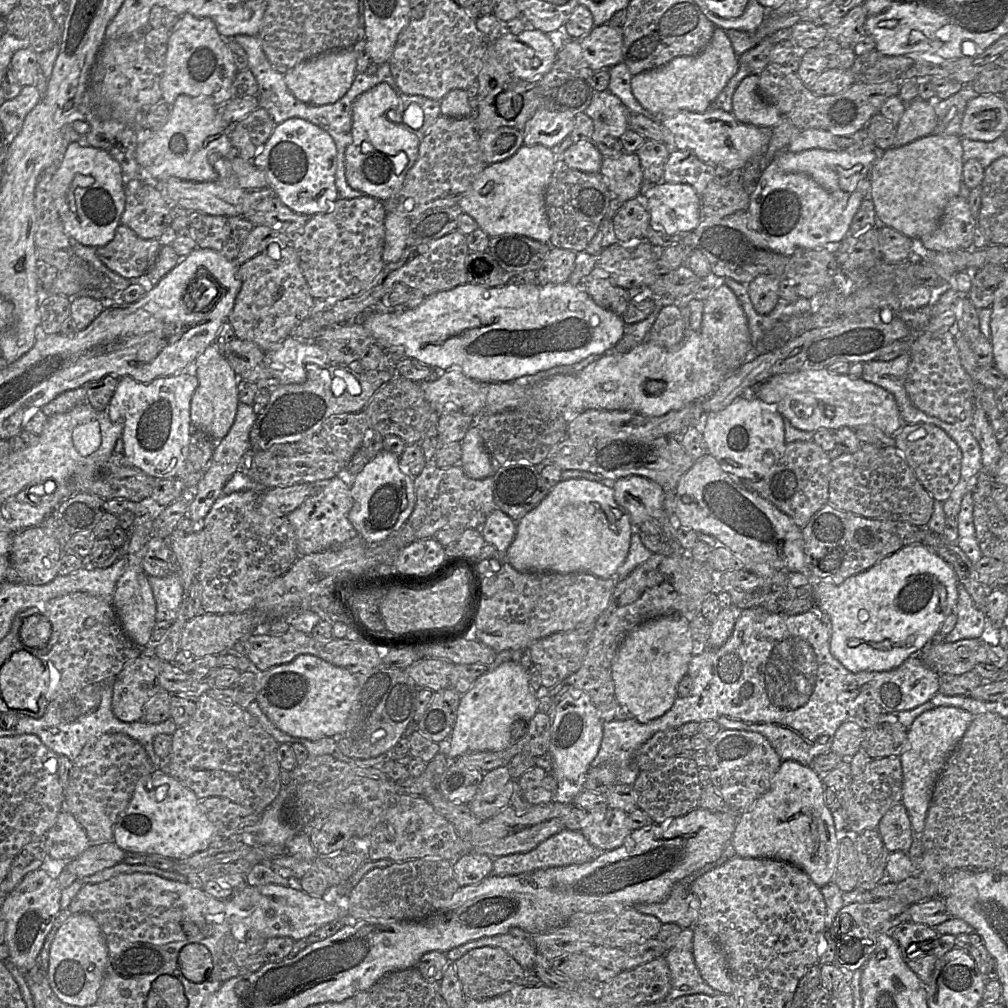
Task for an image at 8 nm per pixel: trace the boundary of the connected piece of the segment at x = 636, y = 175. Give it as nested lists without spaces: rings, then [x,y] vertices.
[[[623,152],[618,158],[604,158],[600,174],[613,195],[626,202],[644,192],[645,182],[636,153]]]

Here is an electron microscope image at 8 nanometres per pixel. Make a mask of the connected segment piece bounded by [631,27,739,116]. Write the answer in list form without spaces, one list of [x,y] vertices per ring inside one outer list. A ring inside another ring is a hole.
[[[716,27],[706,48],[694,56],[679,56],[658,68],[633,76],[631,90],[641,106],[655,116],[679,111],[703,113],[711,107],[730,79],[737,73],[736,55],[725,30]]]

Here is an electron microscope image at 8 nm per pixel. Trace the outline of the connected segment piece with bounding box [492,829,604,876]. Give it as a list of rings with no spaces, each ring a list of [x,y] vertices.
[[[564,829],[541,842],[529,852],[514,853],[495,858],[492,874],[496,876],[509,876],[551,867],[583,864],[596,859],[603,852],[591,845],[581,831]]]

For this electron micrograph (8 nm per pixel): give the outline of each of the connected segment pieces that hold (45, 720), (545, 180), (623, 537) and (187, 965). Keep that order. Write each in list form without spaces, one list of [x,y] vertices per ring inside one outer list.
[[[108,677],[98,683],[84,688],[63,690],[53,701],[50,701],[40,718],[19,716],[15,726],[18,734],[34,734],[52,751],[74,761],[81,753],[87,741],[94,736],[106,733],[123,733],[138,741],[146,750],[156,771],[161,771],[162,759],[156,756],[153,741],[159,734],[172,736],[178,726],[172,719],[162,723],[150,724],[143,721],[126,723],[120,721],[112,710],[112,699],[116,677]]]
[[[543,145],[522,147],[507,160],[489,164],[476,177],[470,189],[458,203],[462,211],[471,216],[490,238],[504,234],[523,235],[541,243],[550,244],[551,229],[545,208],[545,194],[551,181],[558,156],[552,149]]]
[[[569,479],[560,481],[554,486],[542,499],[542,501],[532,509],[528,514],[517,521],[516,535],[510,547],[506,552],[505,559],[519,572],[523,573],[559,573],[559,574],[572,574],[572,573],[591,573],[596,577],[602,579],[616,578],[618,568],[625,561],[631,542],[631,536],[634,528],[630,521],[628,512],[620,506],[615,500],[614,489],[605,486],[599,482],[587,479]]]
[[[187,944],[179,951],[178,967],[185,978],[199,983],[208,978],[213,967],[211,953],[202,944]]]

